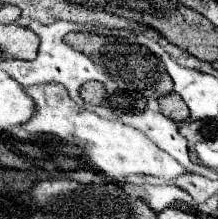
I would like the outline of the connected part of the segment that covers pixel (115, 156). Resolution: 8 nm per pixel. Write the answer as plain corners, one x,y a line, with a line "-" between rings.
57,82
37,84
37,86
25,88
25,92
29,98
35,100
35,114
25,124
21,124
21,128
29,134
53,134
53,136
59,136
61,140
67,140
69,144
81,146
93,170
103,172
113,180
123,180
129,174
151,174
151,176
171,180
187,172
175,158
171,158
161,148
157,148
139,130
117,120
105,120
89,110
79,108
69,98
63,84
57,84

